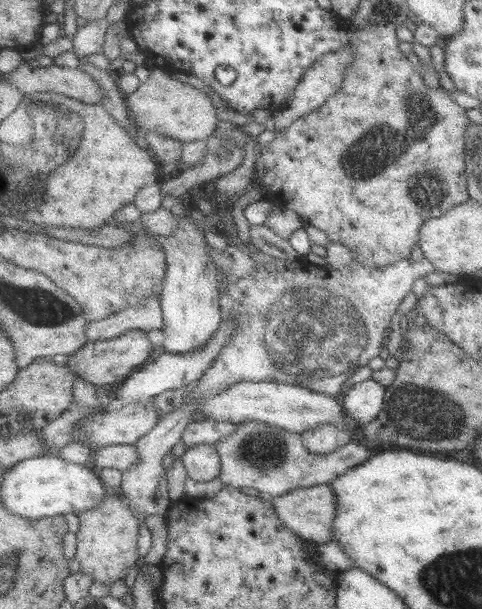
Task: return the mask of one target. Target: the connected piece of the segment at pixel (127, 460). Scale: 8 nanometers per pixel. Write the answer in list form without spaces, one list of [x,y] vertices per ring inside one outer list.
[[[111,445],[93,452],[86,465],[89,468],[96,465],[102,470],[111,468],[123,471],[139,462],[138,451],[134,445]]]

